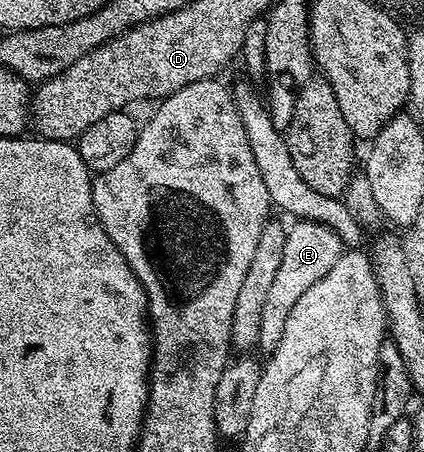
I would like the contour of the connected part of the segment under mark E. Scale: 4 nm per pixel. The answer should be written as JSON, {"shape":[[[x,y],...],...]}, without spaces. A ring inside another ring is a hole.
{"shape":[[[297,220],[291,225],[287,228],[281,267],[278,269],[277,276],[274,277],[273,284],[270,285],[262,312],[257,348],[262,349],[266,355],[270,355],[274,348],[283,344],[286,320],[290,317],[295,302],[332,269],[344,251],[341,240],[326,226],[304,220]]]}

